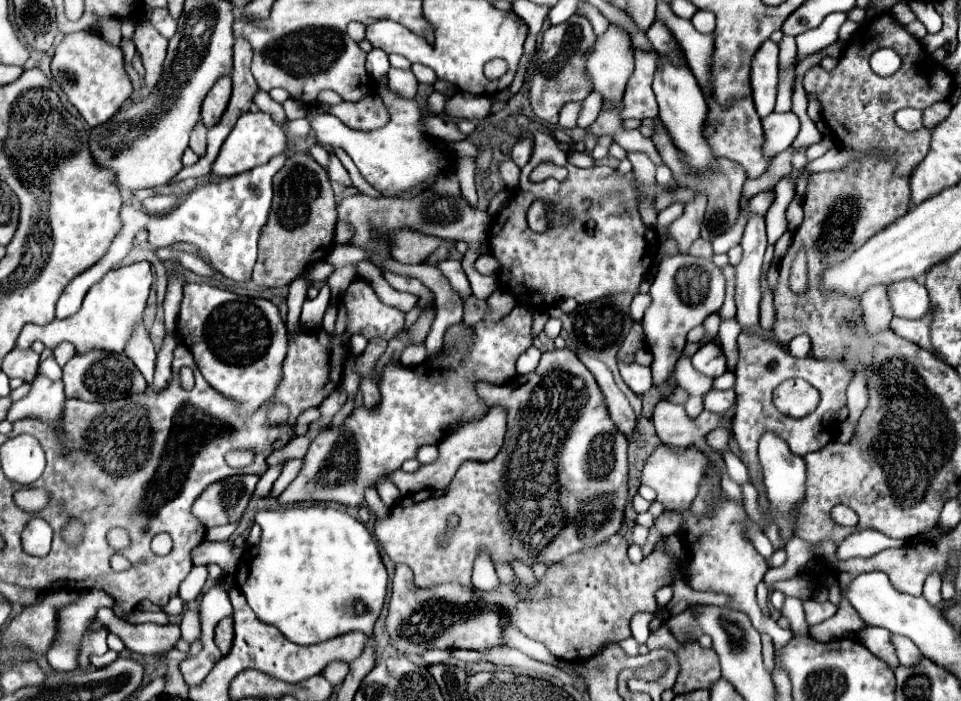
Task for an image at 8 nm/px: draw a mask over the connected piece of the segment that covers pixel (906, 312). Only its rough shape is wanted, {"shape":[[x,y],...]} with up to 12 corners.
{"shape":[[916,280],[890,284],[894,316],[922,318],[930,296]]}

